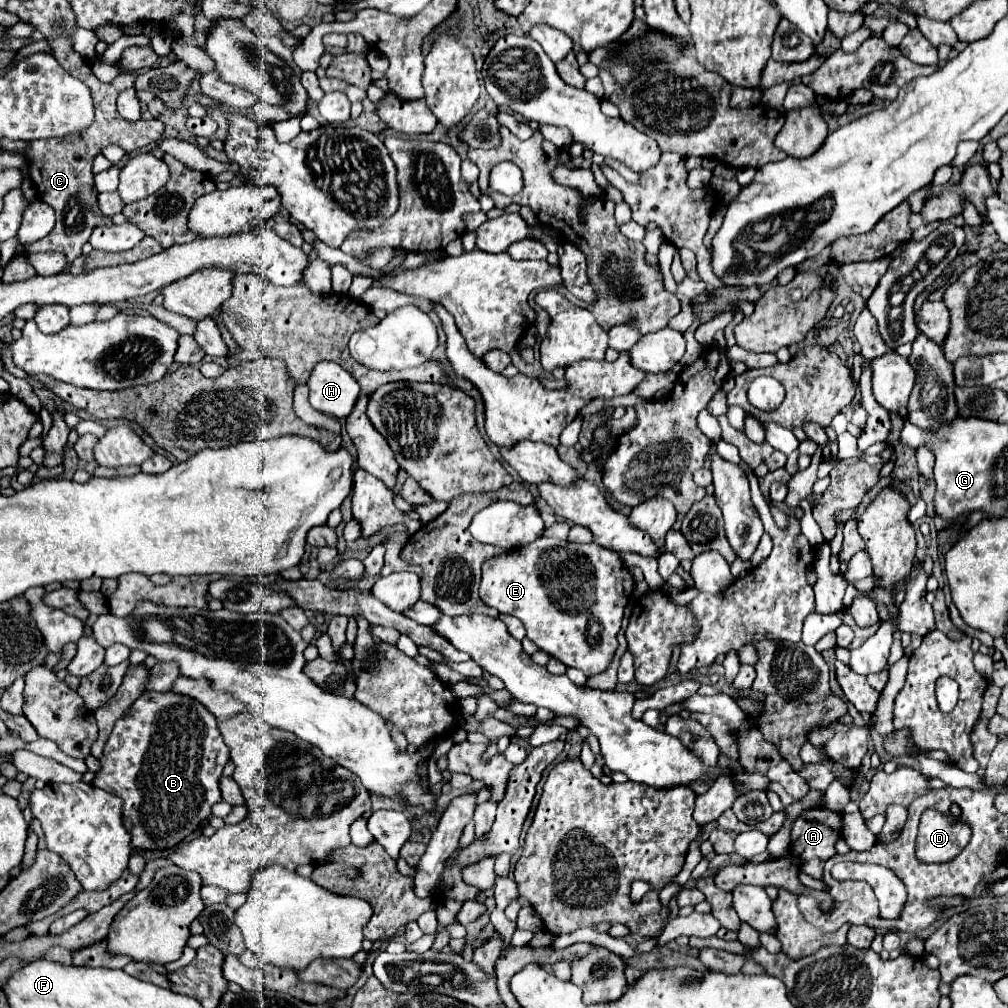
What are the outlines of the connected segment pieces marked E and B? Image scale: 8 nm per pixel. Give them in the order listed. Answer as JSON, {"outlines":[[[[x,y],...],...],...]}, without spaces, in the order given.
{"outlines":[[[[541,537],[525,547],[515,549],[513,553],[485,561],[479,595],[485,605],[497,609],[499,613],[509,613],[521,619],[527,629],[527,637],[541,651],[559,659],[567,667],[581,669],[587,677],[593,677],[603,673],[615,655],[617,633],[621,629],[623,611],[633,587],[633,575],[617,553],[601,549],[593,543],[579,545]]],[[[145,691],[133,703],[129,713],[113,727],[101,757],[101,771],[93,785],[123,799],[123,817],[131,829],[131,845],[135,849],[165,851],[191,835],[211,815],[211,805],[221,801],[219,779],[227,761],[229,747],[225,745],[217,729],[217,721],[207,707],[187,695]]]]}

